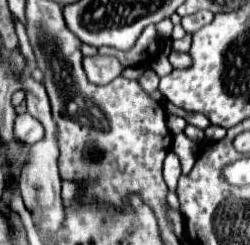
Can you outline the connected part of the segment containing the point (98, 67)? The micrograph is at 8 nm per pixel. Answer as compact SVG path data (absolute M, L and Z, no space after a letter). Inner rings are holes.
M90 56L84 58L84 70L92 84L108 84L120 76L122 64L112 56Z

